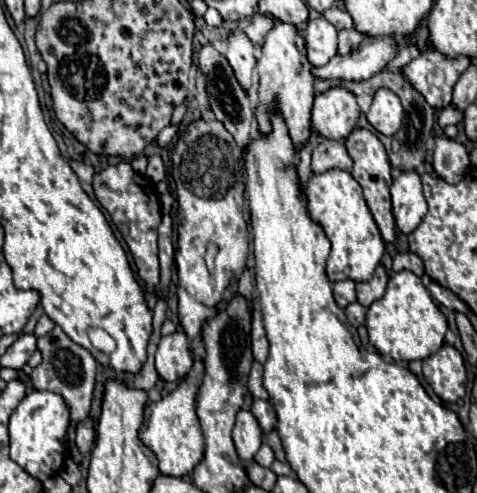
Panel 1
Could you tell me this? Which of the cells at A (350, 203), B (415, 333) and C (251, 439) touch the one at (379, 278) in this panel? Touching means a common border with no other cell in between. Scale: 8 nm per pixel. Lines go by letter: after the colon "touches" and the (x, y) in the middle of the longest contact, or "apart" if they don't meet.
A: touches (370, 277)
B: touches (382, 295)
C: apart

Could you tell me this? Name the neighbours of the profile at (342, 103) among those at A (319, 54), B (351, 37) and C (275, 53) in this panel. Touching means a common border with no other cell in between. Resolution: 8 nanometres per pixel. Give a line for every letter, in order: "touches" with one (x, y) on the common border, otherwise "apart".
A: apart
B: apart
C: touches (310, 112)

